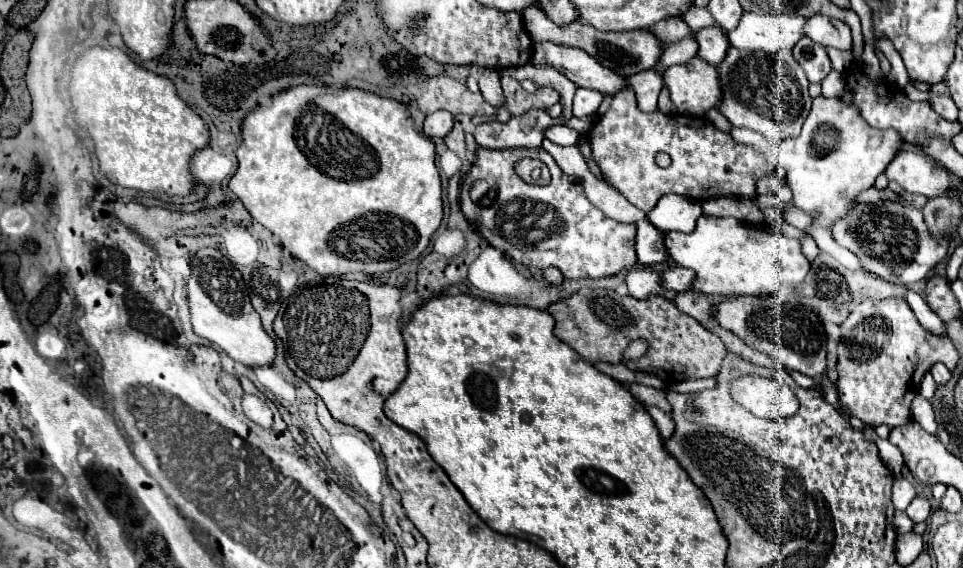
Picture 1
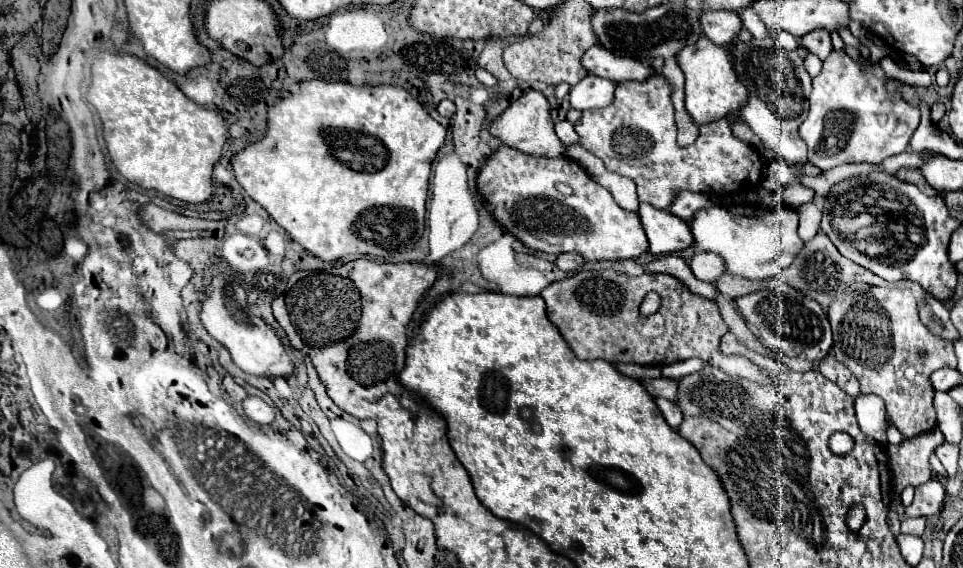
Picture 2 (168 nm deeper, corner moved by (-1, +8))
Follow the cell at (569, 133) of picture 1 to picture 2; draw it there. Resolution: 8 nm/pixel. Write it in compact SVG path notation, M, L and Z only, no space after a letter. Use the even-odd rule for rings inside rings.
M561 120L555 124L555 132L563 144L579 144L579 134L575 132L573 124L569 120Z

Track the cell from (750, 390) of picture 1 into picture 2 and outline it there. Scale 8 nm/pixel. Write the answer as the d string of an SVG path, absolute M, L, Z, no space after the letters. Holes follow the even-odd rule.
M581 270L543 288L541 298L547 304L549 320L561 330L577 358L603 358L611 364L633 362L649 366L701 358L703 362L717 366L731 376L763 382L767 380L765 374L747 358L721 354L719 340L727 332L727 324L723 322L717 304L703 296L695 296L671 274L627 276L615 270ZM647 292L657 292L661 298L661 308L651 316L643 316L639 312Z

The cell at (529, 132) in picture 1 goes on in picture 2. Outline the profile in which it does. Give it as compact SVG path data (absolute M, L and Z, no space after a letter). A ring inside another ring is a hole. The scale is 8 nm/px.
M527 92L519 100L515 100L493 124L491 124L491 134L501 138L503 144L521 150L523 154L531 156L545 156L545 158L557 158L565 156L565 144L557 138L551 122L551 106L547 98L541 92Z

